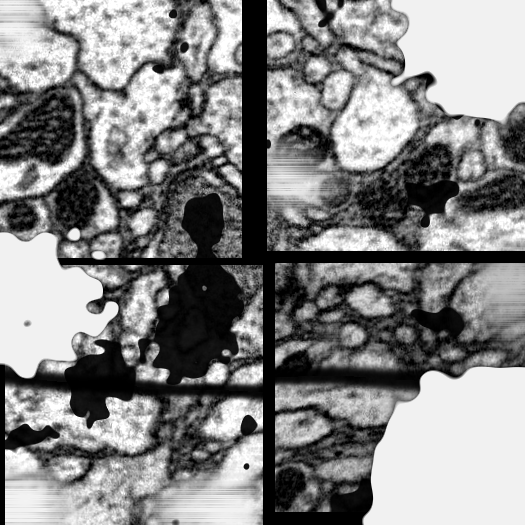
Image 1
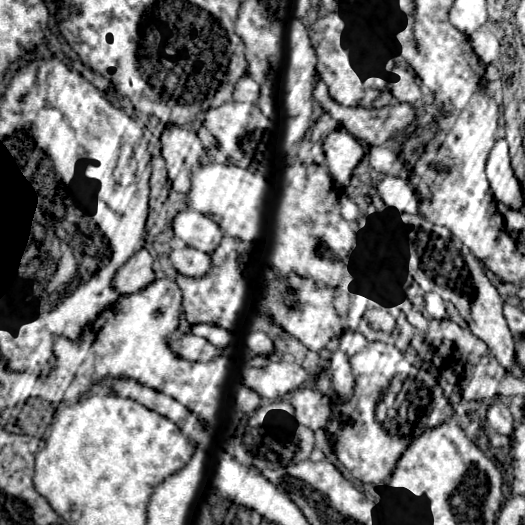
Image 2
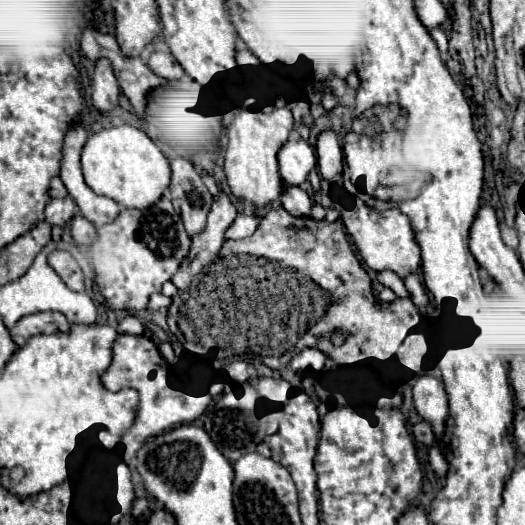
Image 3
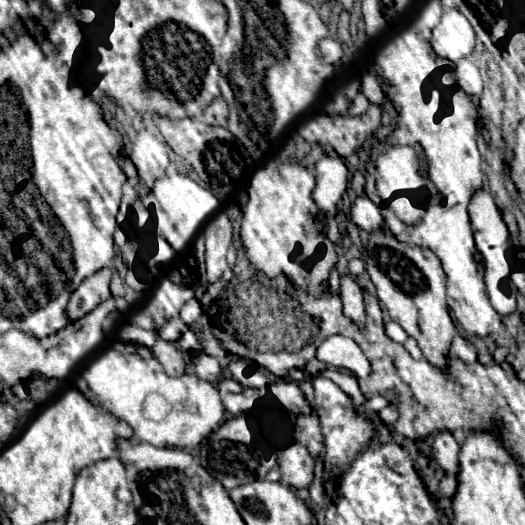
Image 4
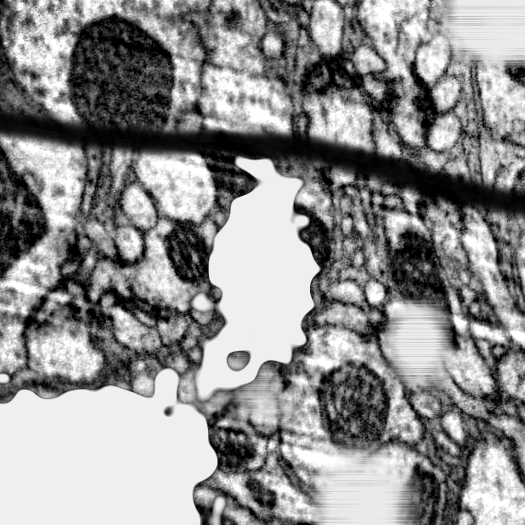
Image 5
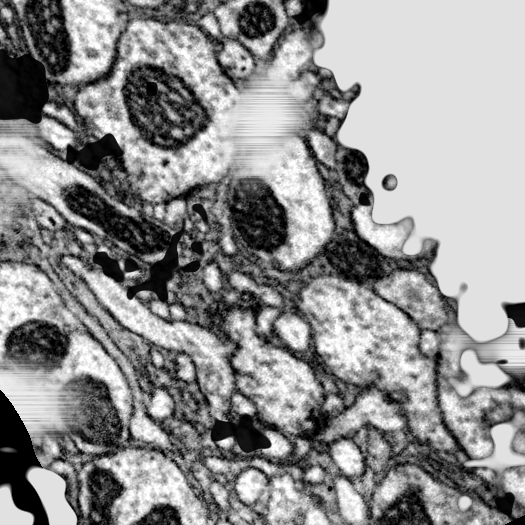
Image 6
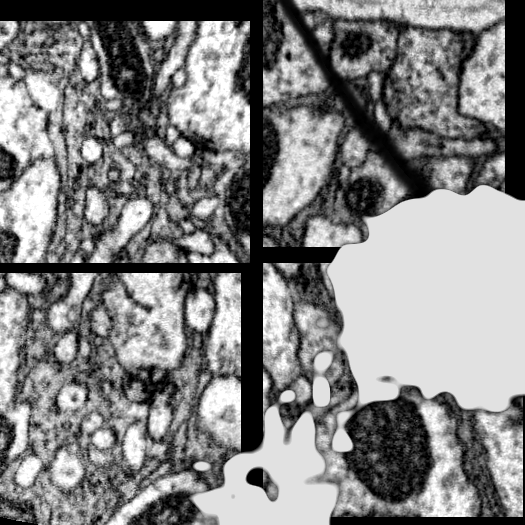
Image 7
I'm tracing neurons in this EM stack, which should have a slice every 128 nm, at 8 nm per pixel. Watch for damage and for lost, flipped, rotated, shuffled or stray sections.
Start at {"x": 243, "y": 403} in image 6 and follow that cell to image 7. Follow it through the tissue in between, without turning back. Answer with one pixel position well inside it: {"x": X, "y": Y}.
{"x": 100, "y": 322}

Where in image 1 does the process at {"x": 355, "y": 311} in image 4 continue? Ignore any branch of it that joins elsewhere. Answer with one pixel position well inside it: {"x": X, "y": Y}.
{"x": 306, "y": 310}

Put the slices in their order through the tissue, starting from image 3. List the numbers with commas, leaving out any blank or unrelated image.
3, 1, 4, 2, 5, 6, 7

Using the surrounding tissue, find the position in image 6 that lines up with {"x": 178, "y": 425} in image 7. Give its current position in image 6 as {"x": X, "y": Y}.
{"x": 352, "y": 428}

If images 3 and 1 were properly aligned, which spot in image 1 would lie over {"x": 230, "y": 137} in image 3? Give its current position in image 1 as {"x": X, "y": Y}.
{"x": 396, "y": 231}

